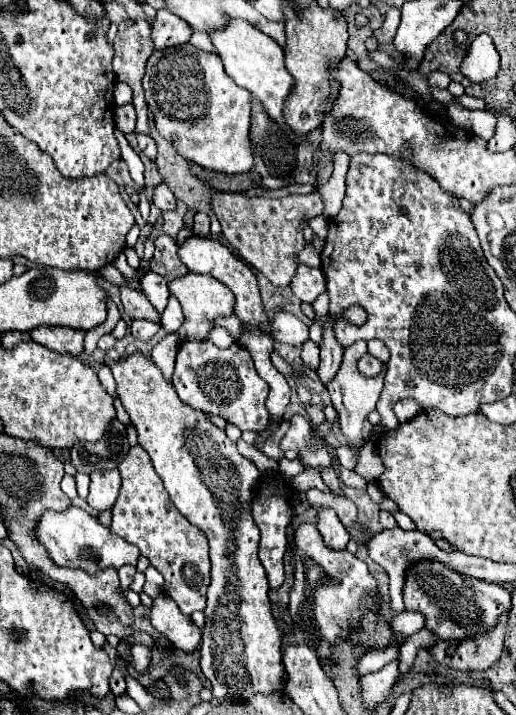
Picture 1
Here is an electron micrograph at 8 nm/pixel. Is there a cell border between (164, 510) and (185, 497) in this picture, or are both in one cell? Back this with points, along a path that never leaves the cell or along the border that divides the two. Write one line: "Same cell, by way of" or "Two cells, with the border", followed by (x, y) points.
Two cells, with the border (149, 456), (158, 477), (163, 481), (171, 502), (174, 503), (176, 509), (190, 523), (204, 531), (209, 541), (209, 547)

